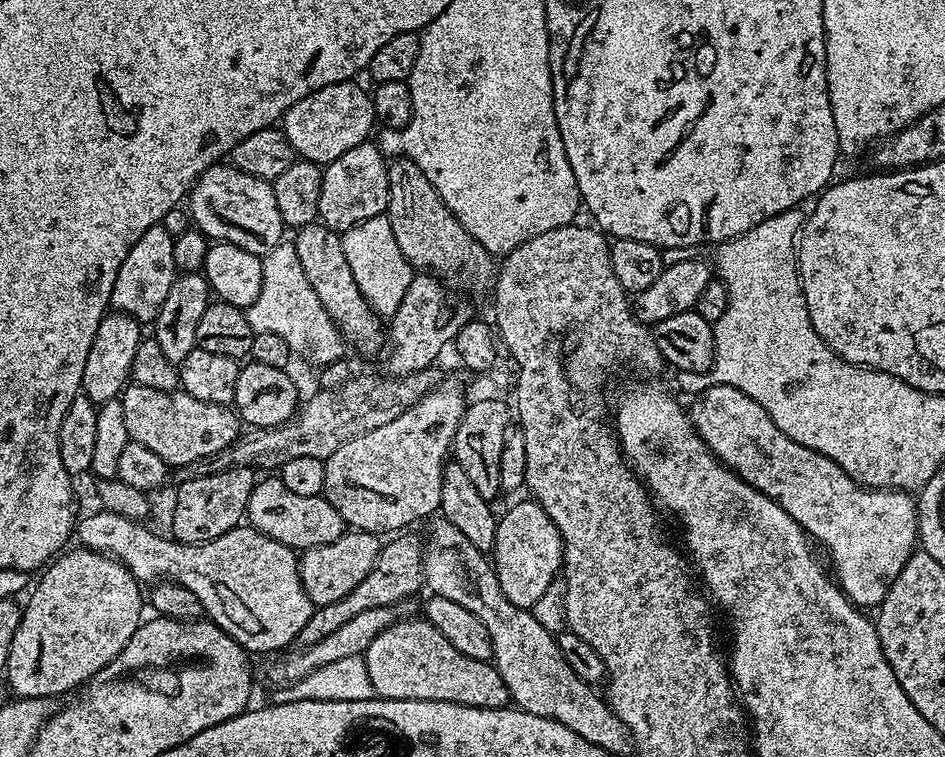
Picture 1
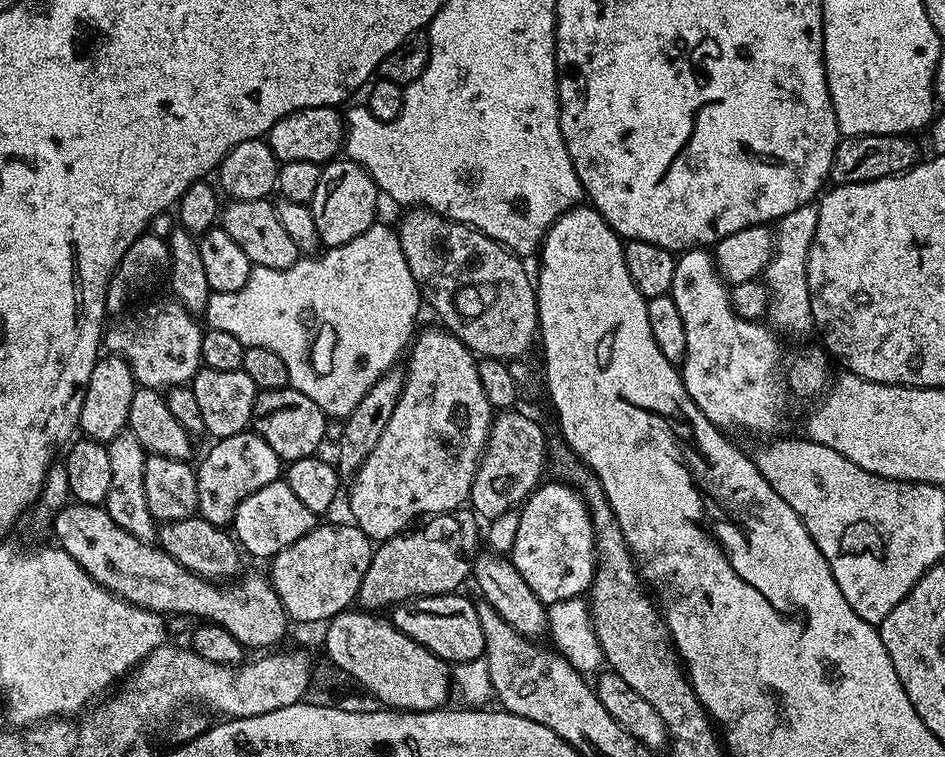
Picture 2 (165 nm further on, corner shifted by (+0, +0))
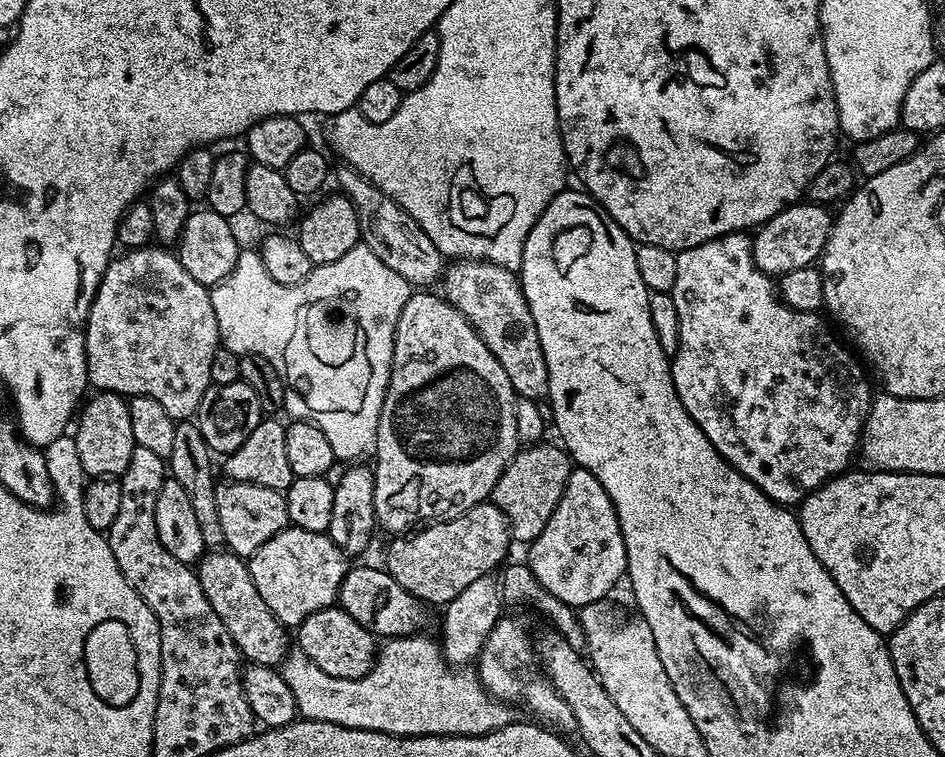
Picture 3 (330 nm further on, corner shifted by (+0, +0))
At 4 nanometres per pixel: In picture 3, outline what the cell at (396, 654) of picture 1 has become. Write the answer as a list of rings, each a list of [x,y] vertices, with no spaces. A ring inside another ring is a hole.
[[[340,606],[331,608],[323,608],[314,614],[307,616],[298,626],[297,634],[294,640],[298,643],[299,651],[306,654],[306,658],[310,658],[310,662],[314,662],[314,666],[318,666],[318,670],[326,670],[326,674],[330,674],[334,678],[362,678],[371,670],[373,664],[376,663],[378,655],[378,640],[362,625],[344,612]]]

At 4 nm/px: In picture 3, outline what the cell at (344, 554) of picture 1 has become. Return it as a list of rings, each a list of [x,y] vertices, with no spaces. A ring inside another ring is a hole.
[[[291,526],[274,534],[270,542],[262,542],[262,546],[247,557],[246,563],[254,586],[258,586],[258,594],[262,594],[262,602],[270,606],[285,626],[299,626],[310,614],[333,607],[350,567],[349,557],[329,535]]]

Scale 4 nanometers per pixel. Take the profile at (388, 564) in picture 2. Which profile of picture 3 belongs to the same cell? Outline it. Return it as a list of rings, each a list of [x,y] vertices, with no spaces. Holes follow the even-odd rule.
[[[491,502],[476,504],[461,516],[432,522],[416,531],[393,539],[396,541],[388,548],[386,569],[403,590],[428,606],[448,605],[470,582],[495,573],[505,563],[504,555],[510,545],[506,514],[502,514],[502,510]]]

